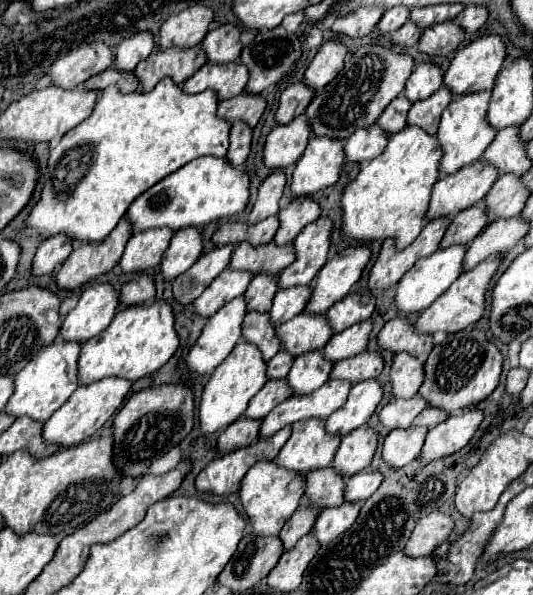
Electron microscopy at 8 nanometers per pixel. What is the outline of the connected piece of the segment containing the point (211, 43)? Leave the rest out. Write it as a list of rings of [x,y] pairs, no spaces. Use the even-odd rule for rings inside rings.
[[[220,25],[202,39],[202,51],[208,57],[208,63],[232,63],[240,55],[240,29],[234,25]]]

